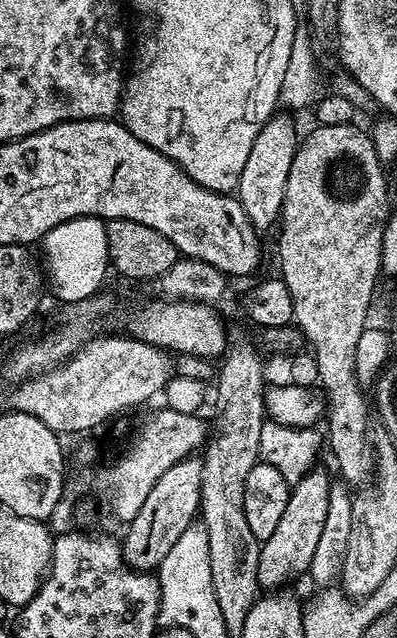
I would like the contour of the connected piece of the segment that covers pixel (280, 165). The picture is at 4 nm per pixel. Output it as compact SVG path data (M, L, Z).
M275 113L270 120L256 133L256 141L252 141L252 153L248 153L248 161L240 172L240 181L236 188L236 198L248 213L248 221L259 233L266 233L279 222L284 205L284 197L288 189L288 173L292 169L292 161L298 152L300 134L294 124L293 114Z

